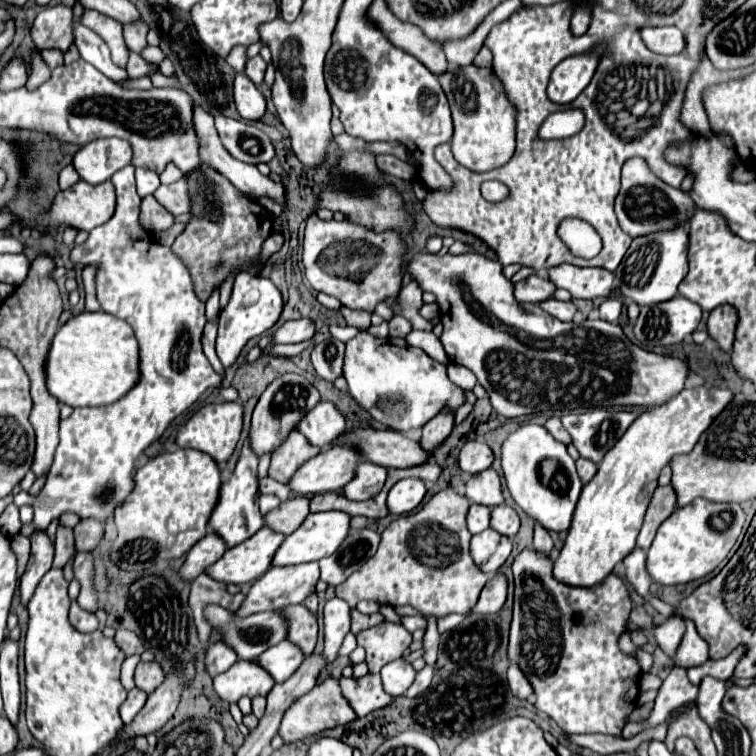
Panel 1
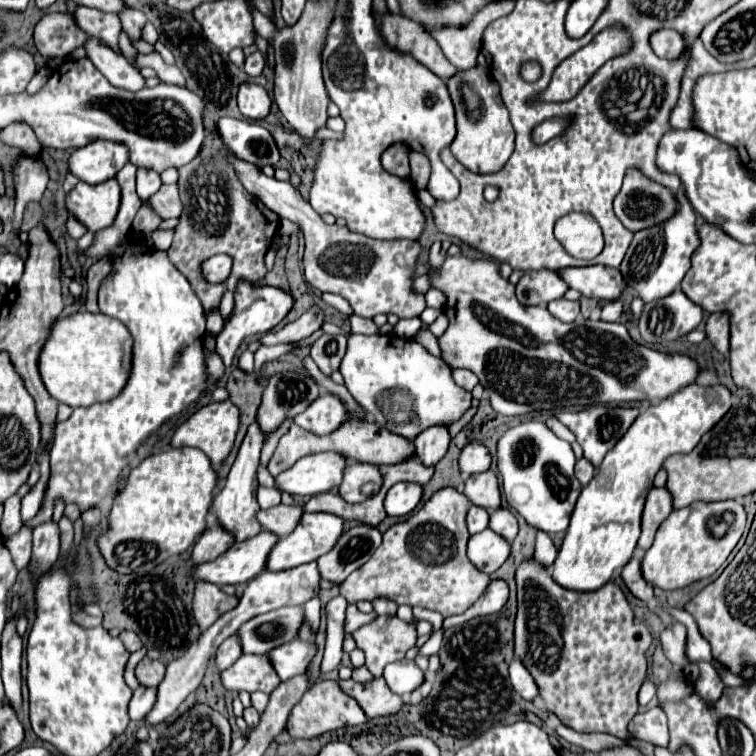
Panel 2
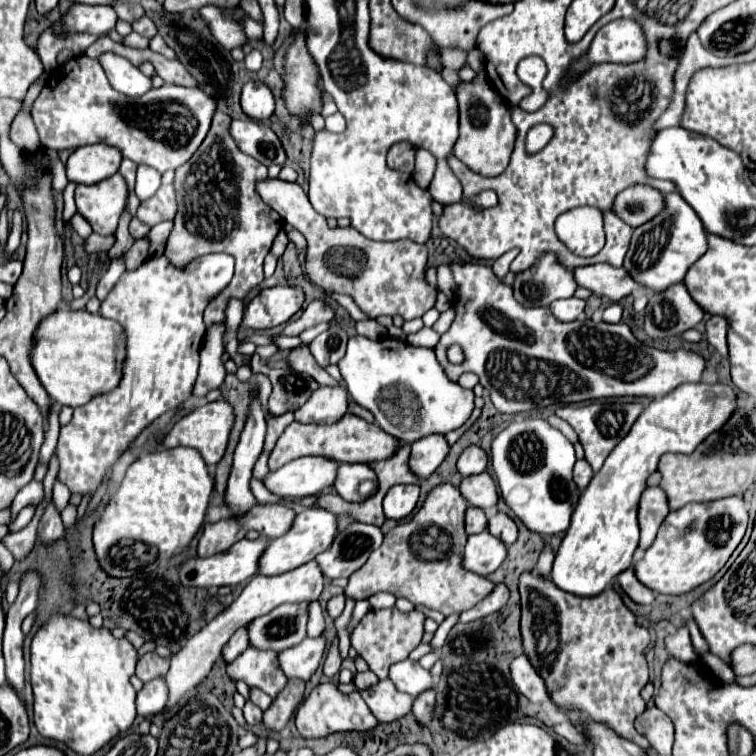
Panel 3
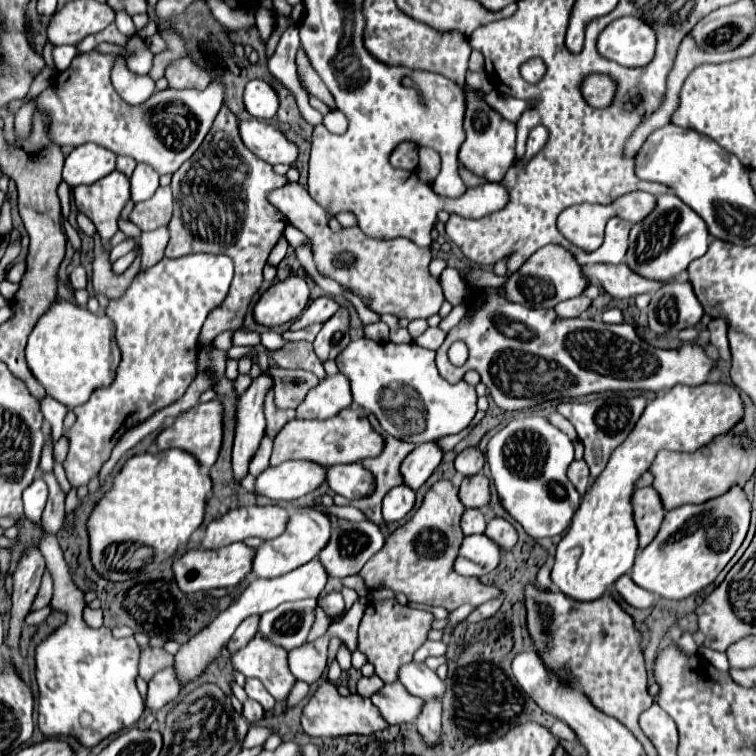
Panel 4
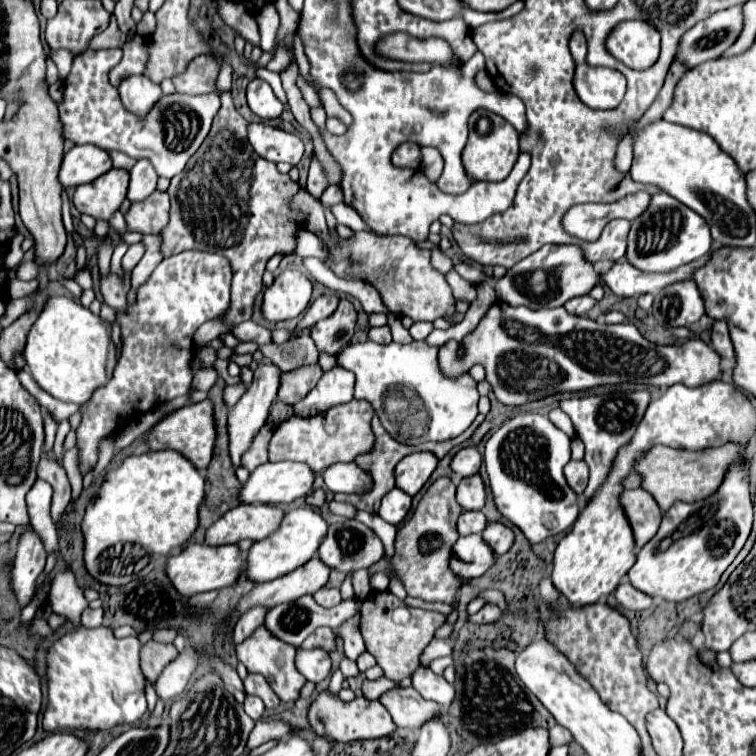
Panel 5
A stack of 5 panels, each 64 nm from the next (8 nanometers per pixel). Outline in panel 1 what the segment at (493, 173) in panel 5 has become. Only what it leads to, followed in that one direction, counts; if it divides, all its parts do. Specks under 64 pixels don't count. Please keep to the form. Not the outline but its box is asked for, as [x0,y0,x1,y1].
[438,66,518,172]

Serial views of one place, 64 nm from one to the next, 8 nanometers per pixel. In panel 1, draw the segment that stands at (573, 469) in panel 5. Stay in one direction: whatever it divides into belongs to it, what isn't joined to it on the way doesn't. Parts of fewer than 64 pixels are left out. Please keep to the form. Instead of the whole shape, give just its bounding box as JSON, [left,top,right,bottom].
[578,458,598,484]

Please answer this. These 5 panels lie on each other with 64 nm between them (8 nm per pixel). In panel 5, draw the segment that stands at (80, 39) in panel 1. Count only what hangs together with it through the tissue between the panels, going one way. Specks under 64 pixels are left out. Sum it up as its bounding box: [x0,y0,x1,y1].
[118,76,162,116]

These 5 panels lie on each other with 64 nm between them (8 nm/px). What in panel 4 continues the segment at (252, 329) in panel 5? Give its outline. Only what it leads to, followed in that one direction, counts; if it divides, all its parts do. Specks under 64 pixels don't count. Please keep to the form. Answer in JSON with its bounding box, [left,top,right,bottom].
[262,330,288,350]

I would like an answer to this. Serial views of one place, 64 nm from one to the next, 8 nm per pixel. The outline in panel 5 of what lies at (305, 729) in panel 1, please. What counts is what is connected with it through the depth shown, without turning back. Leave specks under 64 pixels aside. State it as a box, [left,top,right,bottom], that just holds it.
[308,690,396,742]

